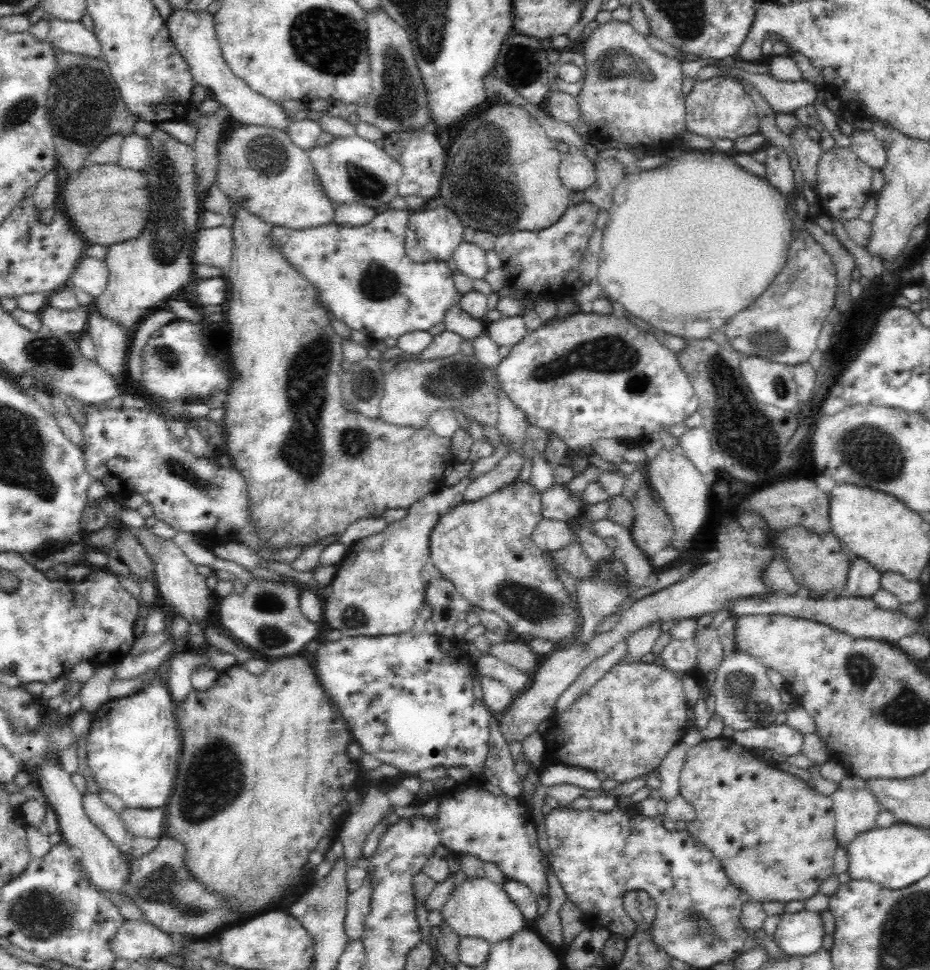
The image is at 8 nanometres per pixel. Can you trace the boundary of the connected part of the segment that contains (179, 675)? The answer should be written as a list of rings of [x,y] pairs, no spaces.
[[[182,650],[172,654],[167,661],[170,677],[168,679],[169,691],[174,702],[180,702],[186,698],[192,690],[192,670],[199,668],[200,655],[196,650]]]

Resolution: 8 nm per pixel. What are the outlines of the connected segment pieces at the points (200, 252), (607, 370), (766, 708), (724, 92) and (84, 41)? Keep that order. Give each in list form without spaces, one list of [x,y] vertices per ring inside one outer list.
[[[223,225],[214,228],[202,227],[195,239],[191,256],[193,264],[220,268],[224,273],[230,270],[230,256],[234,246],[230,227]]]
[[[588,308],[577,310],[564,318],[556,315],[537,330],[526,333],[526,336],[518,344],[511,347],[510,354],[498,364],[496,373],[500,388],[514,402],[514,405],[524,412],[526,422],[545,430],[549,438],[558,438],[564,441],[572,456],[580,456],[585,448],[591,448],[592,443],[601,438],[616,439],[627,443],[629,447],[642,447],[647,436],[659,430],[668,431],[671,426],[684,422],[686,418],[697,412],[699,405],[698,395],[693,389],[688,373],[682,368],[676,352],[670,351],[660,344],[652,333],[638,328],[626,317],[618,318],[614,314],[596,314]]]
[[[738,650],[729,654],[719,665],[715,682],[715,712],[723,718],[723,723],[735,731],[762,728],[775,723],[781,713],[783,700],[767,676],[767,669],[746,652]]]
[[[714,76],[710,80],[695,81],[694,89],[685,95],[685,124],[690,132],[708,136],[712,140],[728,138],[731,141],[760,132],[757,108],[738,80],[732,80],[728,76]]]
[[[51,18],[46,20],[49,24],[47,41],[55,49],[67,54],[82,54],[89,58],[104,60],[102,45],[97,36],[84,27],[82,21],[65,21]]]

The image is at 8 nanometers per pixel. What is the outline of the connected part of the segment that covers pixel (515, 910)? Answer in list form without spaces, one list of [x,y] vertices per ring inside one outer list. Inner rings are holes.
[[[468,878],[459,884],[441,908],[443,921],[461,937],[482,938],[491,944],[506,940],[526,928],[526,918],[503,885],[484,878]]]

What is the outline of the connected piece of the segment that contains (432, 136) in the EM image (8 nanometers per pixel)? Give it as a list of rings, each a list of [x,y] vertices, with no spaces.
[[[430,124],[421,131],[406,131],[403,133],[390,133],[385,136],[384,152],[392,155],[403,166],[402,178],[398,182],[398,195],[420,196],[432,199],[438,194],[440,182],[442,182],[442,172],[446,164],[446,150],[442,148],[440,140],[436,137],[436,126]]]

